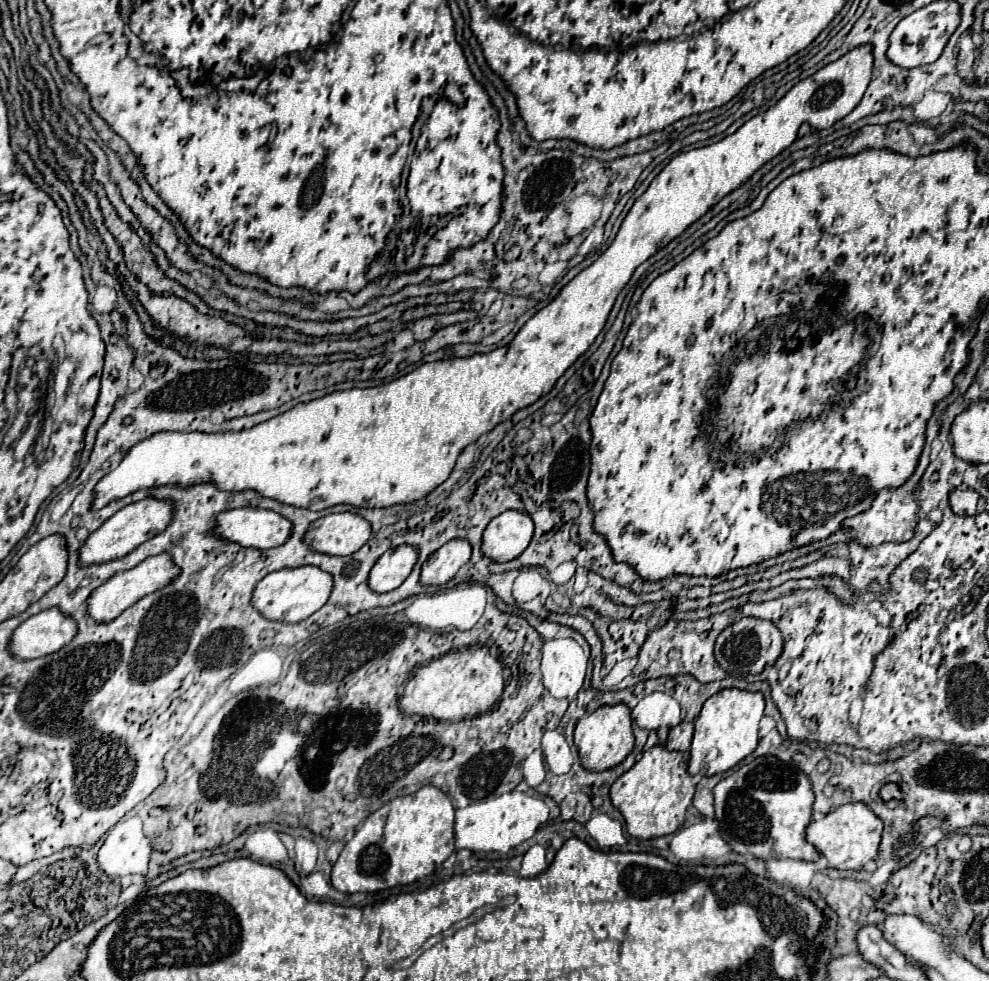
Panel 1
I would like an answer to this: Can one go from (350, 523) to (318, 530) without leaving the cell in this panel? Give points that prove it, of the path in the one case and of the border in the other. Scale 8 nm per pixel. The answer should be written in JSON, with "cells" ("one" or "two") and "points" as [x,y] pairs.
{"cells":"one","points":[[334,525]]}

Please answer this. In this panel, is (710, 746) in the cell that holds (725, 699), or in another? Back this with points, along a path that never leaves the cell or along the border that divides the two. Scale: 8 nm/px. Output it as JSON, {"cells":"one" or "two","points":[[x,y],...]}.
{"cells":"one","points":[[718,723]]}

